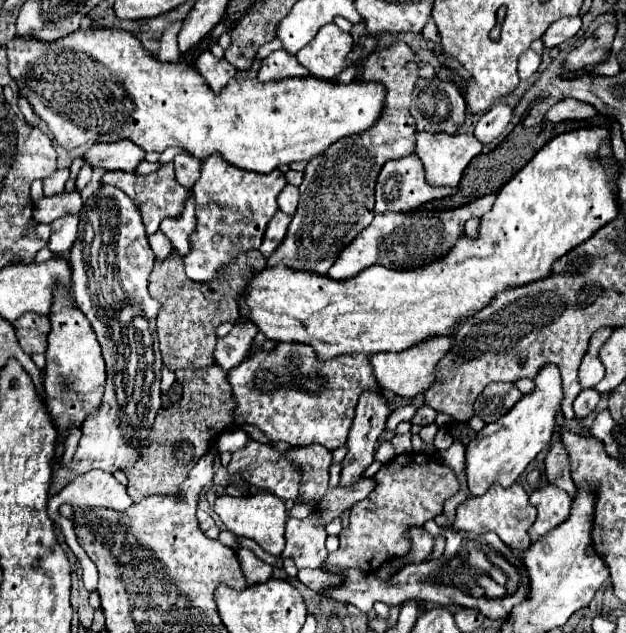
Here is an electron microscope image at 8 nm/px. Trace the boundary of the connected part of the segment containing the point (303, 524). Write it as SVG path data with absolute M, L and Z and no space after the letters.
M312 509L306 519L290 517L286 523L286 549L280 555L280 561L292 559L298 569L320 569L326 551L326 529L322 513Z

